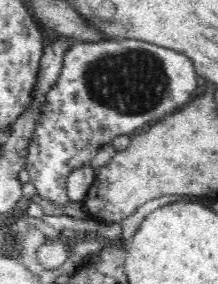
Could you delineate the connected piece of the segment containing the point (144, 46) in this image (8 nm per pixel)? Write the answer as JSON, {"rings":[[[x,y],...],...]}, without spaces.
{"rings":[[[106,39],[73,44],[63,57],[63,69],[57,83],[49,89],[41,107],[29,155],[25,157],[24,168],[30,175],[29,181],[36,187],[36,194],[41,199],[53,201],[57,207],[69,207],[71,201],[66,186],[69,173],[82,165],[89,165],[99,148],[110,144],[118,135],[132,136],[191,102],[201,90],[197,86],[197,76],[193,62],[186,55],[146,41]]]}

